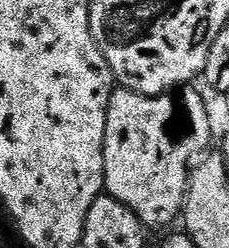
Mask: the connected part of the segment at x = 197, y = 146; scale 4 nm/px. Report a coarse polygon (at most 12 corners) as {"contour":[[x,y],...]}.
{"contour":[[116,87],[106,195],[176,223],[211,143],[198,87]]}

